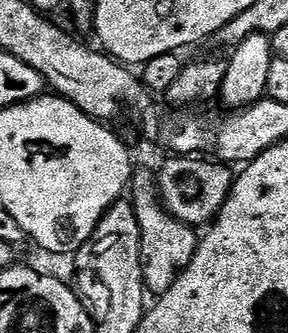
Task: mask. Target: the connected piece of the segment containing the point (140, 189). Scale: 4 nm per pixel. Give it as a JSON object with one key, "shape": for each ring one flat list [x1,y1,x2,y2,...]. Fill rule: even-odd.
{"shape":[[137,167,130,181,130,201,136,208,138,226,141,227,141,268,144,287,149,293,159,294,170,290,174,282,190,266,196,253,198,232,193,225,183,224,164,207,158,191,158,180,148,168]]}

